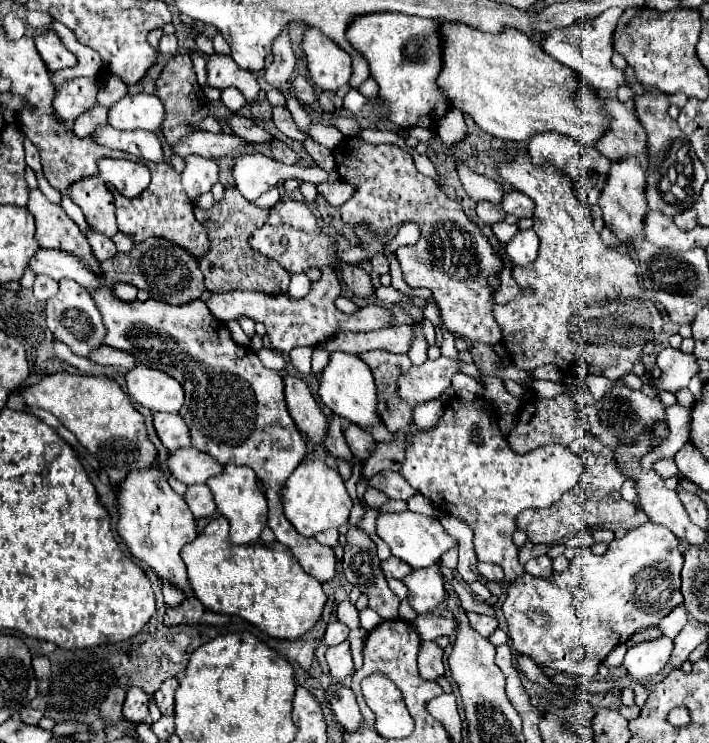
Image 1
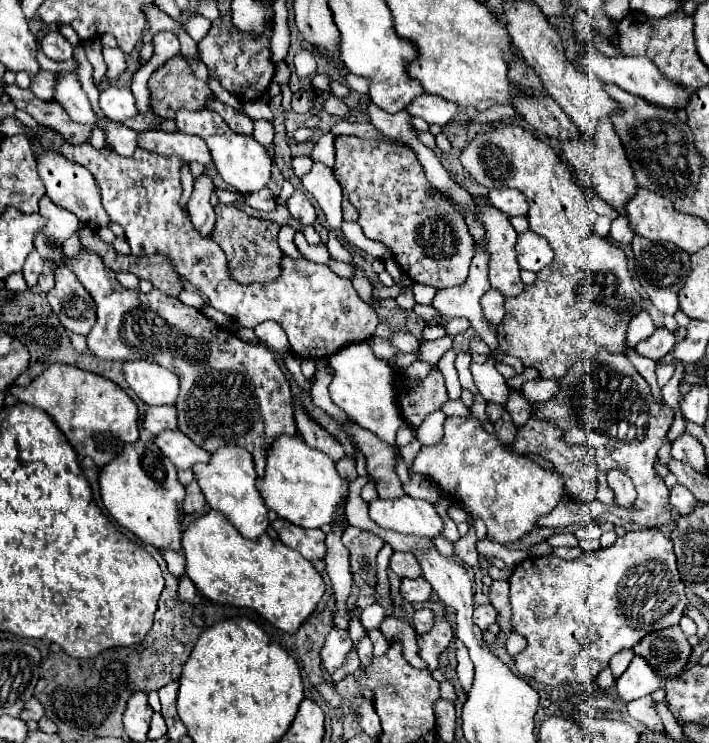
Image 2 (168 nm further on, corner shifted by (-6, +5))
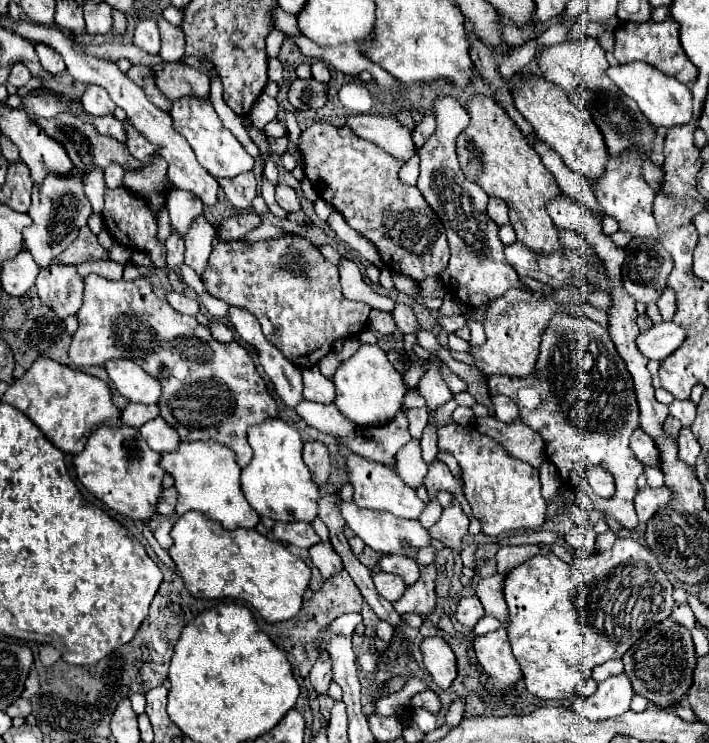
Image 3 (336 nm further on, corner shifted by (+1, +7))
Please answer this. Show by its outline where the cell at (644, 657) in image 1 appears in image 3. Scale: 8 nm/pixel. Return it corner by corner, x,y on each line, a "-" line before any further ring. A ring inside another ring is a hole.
625,674
611,676
599,682
597,692
589,698
579,698
571,706
579,716
589,718
591,722
605,720
607,716
621,716
629,710
633,698
633,686

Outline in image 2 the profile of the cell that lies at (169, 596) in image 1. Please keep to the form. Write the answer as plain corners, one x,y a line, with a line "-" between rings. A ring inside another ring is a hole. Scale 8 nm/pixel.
168,550
168,552
164,552
164,560
166,560
166,564
168,564
168,570
170,570
170,574
174,574
174,578
182,578
184,574
186,574
186,570
184,570
184,556
182,554
178,554
178,552
172,552
172,550

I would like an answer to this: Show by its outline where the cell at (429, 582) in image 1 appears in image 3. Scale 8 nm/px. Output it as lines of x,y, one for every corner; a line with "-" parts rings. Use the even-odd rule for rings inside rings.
379,570
379,572
373,572
371,576
373,576
377,592
389,602
397,602
401,598
401,594
405,592
405,584
397,574
387,574
387,572

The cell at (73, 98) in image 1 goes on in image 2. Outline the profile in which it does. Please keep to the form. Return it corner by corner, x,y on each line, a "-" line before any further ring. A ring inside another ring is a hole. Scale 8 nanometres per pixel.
40,70
38,76
36,76
36,80
32,80
32,84
30,84
30,90
32,90
38,98
50,102
50,100
54,100
56,82
58,82
58,76
56,76
54,72

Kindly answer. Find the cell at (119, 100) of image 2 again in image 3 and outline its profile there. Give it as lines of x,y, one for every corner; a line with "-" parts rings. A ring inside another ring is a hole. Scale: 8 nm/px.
89,86
81,96
81,104
83,104
83,110
91,116
109,116
117,108
113,100
109,100
107,90
101,86

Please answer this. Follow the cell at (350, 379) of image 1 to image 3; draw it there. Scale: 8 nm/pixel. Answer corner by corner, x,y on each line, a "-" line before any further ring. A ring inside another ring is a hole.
361,344
349,360
341,362
333,376
333,382
337,388
337,408
359,426
387,424
401,410
401,402
407,392
403,376
393,368
393,364
387,360
385,350
377,344

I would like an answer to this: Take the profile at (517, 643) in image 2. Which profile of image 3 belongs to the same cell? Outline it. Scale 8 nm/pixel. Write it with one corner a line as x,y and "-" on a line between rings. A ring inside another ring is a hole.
499,574
487,576
483,580
479,580
479,584
475,586
475,594
481,600
483,608
487,614
495,616
497,620
501,620
503,628
507,626
507,604
503,600
503,578

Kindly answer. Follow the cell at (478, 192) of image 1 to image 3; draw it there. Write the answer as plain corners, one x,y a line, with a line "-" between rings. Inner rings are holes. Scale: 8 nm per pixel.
425,112
421,122
417,122
415,128
413,128
413,142
415,142
415,146
419,148
433,132
435,132
435,116
431,112

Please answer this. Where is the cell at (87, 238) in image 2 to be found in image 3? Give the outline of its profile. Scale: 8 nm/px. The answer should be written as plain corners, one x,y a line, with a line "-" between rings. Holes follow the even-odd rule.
89,226
81,228
79,236
57,256
59,264
81,264
89,260
107,260
107,250
99,246
97,236
89,230

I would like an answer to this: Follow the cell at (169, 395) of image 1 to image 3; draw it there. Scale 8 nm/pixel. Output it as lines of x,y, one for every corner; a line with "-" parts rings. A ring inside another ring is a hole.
109,360
105,370
117,392
127,400
139,404
155,404
159,400
161,384
133,360

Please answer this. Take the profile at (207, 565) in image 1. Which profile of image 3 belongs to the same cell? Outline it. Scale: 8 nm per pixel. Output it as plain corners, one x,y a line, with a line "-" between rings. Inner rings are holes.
187,512
185,516
177,518
177,522
171,528
171,538
173,538
173,546
169,548
169,556
173,558
177,572
185,582
185,588
189,588
189,592
193,596
197,596
197,598
231,596
237,600
245,600
245,602
253,604
267,622
289,620
291,616
295,616
301,610
303,594
309,586
311,570
301,558
291,554
281,542
269,540
263,534
259,534
257,530
245,530
245,528
225,530
225,528
221,528
221,524
217,524
213,520
205,520
205,516
201,516
201,512

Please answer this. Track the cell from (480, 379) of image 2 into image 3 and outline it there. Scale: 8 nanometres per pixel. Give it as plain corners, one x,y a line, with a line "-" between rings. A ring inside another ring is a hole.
491,396
491,402
493,402
493,408
495,408
495,418
499,422
513,424
513,422
521,420
519,406
511,398
507,398
507,396

